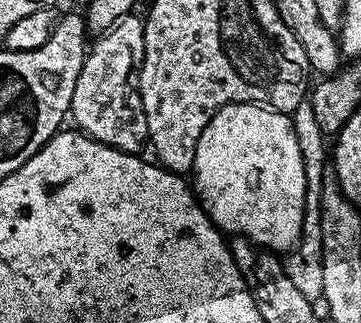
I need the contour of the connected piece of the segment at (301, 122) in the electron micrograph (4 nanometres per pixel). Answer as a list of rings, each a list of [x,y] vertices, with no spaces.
[[[304,99],[301,103],[297,103],[290,118],[291,126],[297,135],[297,143],[301,143],[301,155],[307,176],[307,194],[305,195],[303,234],[299,236],[299,242],[286,254],[283,266],[291,282],[297,286],[297,291],[301,291],[301,295],[305,295],[305,299],[319,303],[322,302],[325,291],[321,268],[321,191],[323,190],[323,174],[327,169],[325,161],[327,159],[328,162],[329,159],[329,141],[321,131],[321,127],[317,127],[311,100]]]

